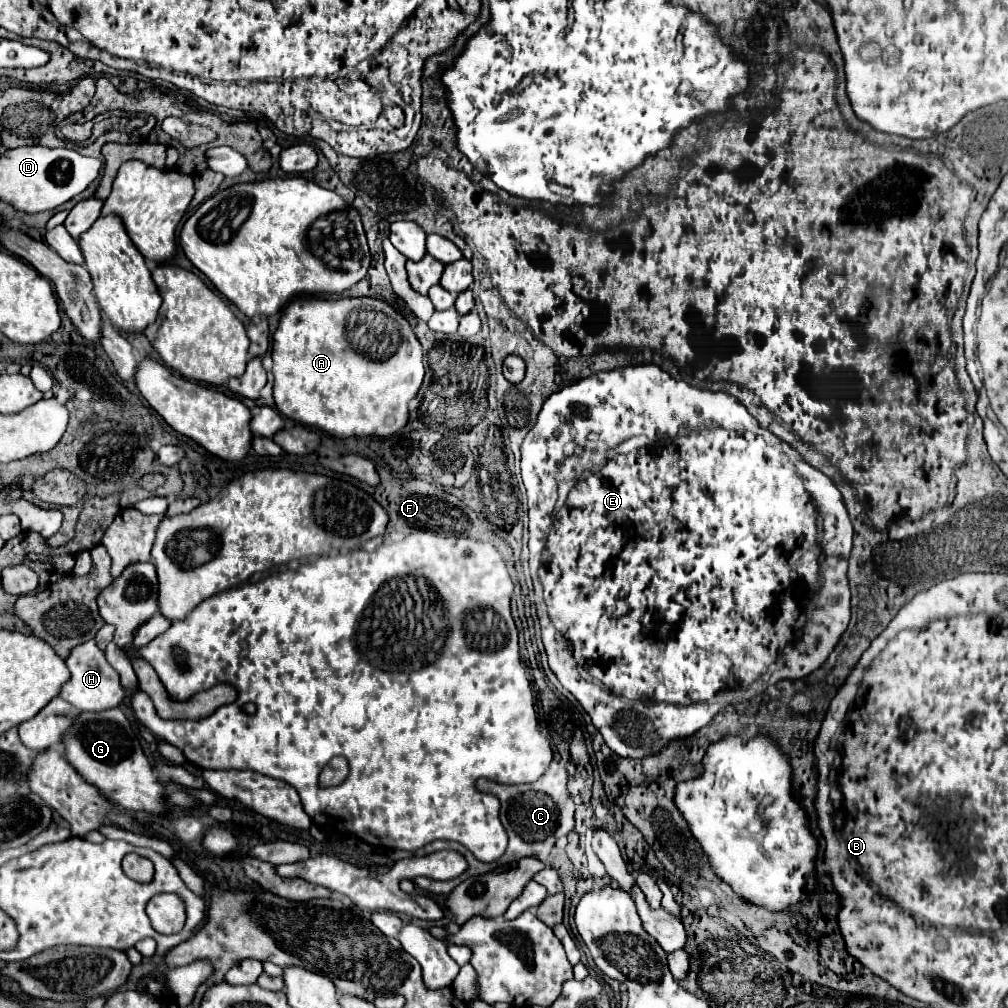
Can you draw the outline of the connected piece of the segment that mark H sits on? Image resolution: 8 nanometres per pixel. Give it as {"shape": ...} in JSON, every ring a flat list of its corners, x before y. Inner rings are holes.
{"shape":[[87,641,79,647,75,647,75,651,71,651,71,655,65,659,69,671,71,671,71,679,63,685,61,697,75,705,81,711,107,711,113,707,119,707,125,699,125,691,119,683,119,673,107,663,103,651,95,645,95,641]]}

